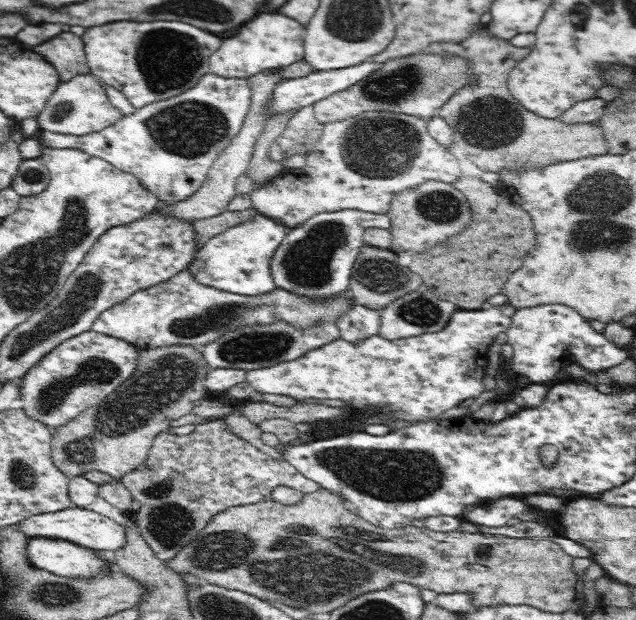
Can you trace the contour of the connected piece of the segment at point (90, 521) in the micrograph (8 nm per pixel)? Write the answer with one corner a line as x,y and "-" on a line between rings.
67,508
62,509
61,511
41,513
37,516
25,517
23,522
19,522
22,533
25,533
27,537
49,537
53,540
69,540
73,544
81,545
85,548
90,548
96,550
97,552
103,552
105,550
111,552
117,552
119,549
122,549
126,545
126,527
119,525
117,521
105,517
101,513
97,513
93,510
86,508

